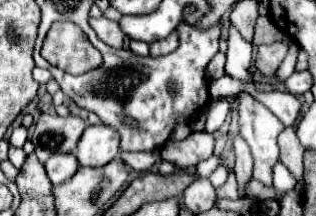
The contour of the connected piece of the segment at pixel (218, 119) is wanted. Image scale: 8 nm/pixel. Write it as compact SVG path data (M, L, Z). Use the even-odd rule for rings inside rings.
M225 99L212 100L205 123L205 131L213 133L218 130L231 111L230 108L232 108L231 103Z

